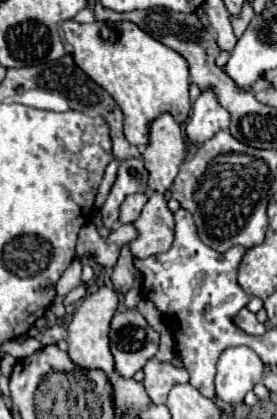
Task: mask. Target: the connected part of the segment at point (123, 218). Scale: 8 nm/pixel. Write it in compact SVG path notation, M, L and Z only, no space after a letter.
M134 194L134 196L128 196L128 198L122 202L118 222L120 222L120 224L132 224L132 222L140 216L142 206L146 204L146 200L148 200L146 194Z

